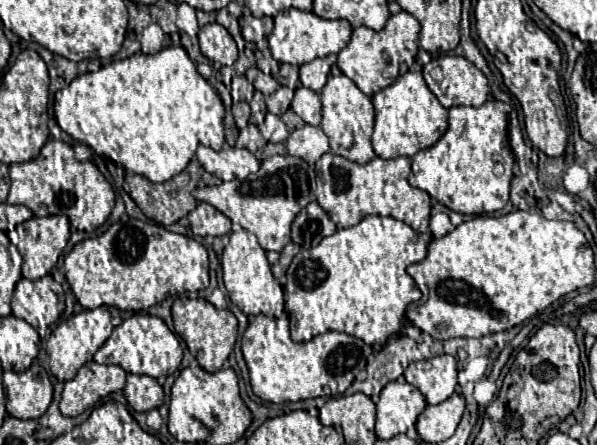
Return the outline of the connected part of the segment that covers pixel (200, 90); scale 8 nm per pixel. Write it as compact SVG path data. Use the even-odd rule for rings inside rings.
M166 47L154 55L136 53L128 59L108 63L96 73L78 75L68 87L56 93L54 115L60 129L74 141L86 143L98 155L104 155L124 169L148 177L152 183L170 181L176 173L184 171L196 155L198 145L222 149L225 143L225 107L222 99L196 71L196 65L184 47Z

